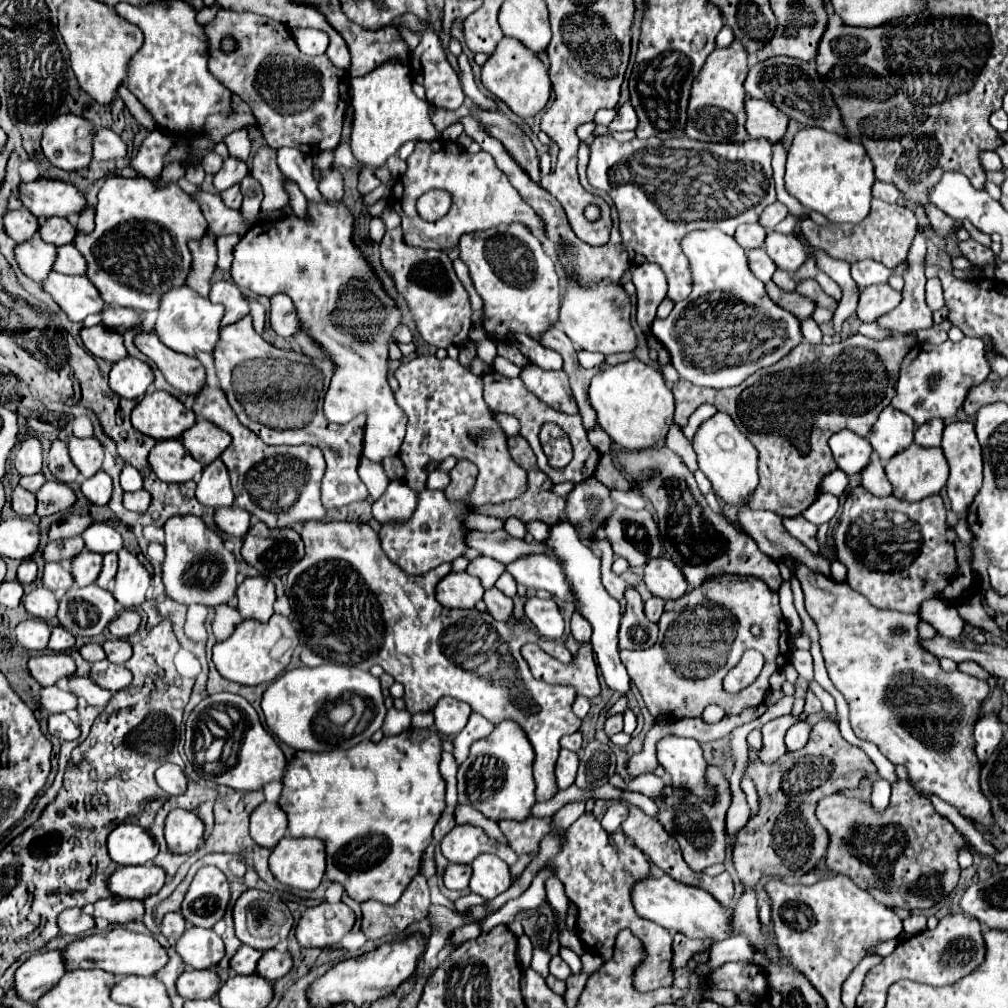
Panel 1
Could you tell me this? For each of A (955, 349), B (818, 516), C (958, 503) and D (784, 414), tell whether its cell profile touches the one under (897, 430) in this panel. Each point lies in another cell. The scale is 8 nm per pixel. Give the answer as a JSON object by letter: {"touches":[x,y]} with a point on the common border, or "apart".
{"A":{"touches":[904,413]},"B":"apart","C":"apart","D":{"touches":[877,419]}}

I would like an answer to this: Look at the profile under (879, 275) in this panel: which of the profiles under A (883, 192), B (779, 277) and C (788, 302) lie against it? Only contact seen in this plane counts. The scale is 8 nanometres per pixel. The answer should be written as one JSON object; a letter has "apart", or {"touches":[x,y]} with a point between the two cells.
{"A":"apart","B":"apart","C":"apart"}

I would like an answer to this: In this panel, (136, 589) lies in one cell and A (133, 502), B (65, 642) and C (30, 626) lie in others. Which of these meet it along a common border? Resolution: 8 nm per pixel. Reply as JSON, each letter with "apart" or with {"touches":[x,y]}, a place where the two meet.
{"A":"apart","B":"apart","C":"apart"}

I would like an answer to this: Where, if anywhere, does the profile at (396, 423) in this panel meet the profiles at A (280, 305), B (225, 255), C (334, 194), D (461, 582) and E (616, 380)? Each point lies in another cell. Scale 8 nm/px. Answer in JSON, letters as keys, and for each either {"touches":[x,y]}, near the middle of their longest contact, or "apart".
{"A":{"touches":[293,304]},"B":{"touches":[233,253]},"C":{"touches":[332,202]},"D":"apart","E":"apart"}

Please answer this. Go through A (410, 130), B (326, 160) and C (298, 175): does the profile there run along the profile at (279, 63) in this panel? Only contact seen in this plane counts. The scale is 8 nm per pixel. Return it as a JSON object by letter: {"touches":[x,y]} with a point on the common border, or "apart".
{"A":{"touches":[348,90]},"B":{"touches":[323,149]},"C":{"touches":[294,147]}}

